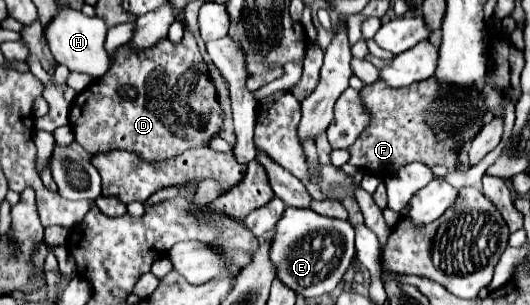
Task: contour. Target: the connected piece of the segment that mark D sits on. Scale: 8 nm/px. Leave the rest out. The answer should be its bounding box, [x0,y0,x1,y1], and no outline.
[69,29,223,161]

